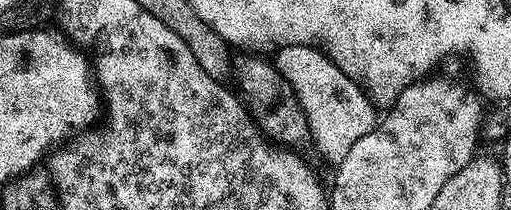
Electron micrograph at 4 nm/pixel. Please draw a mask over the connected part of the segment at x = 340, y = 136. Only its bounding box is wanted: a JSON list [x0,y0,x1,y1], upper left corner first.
[274,44,379,167]

